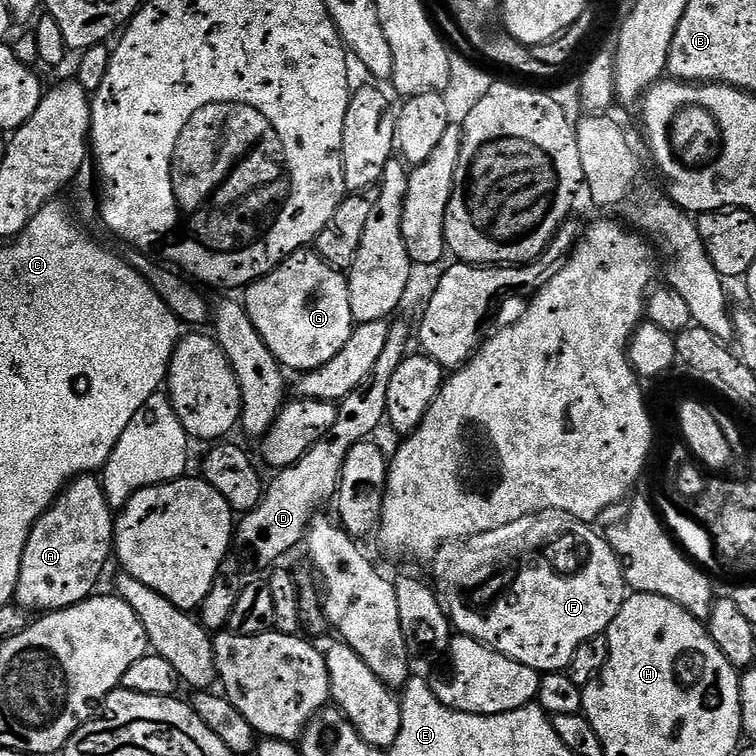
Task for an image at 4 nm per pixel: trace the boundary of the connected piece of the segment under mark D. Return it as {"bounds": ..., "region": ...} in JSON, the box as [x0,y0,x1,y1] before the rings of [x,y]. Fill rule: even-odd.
{"bounds":[234,324,409,564],"region":[[[392,324],[388,329],[386,348],[374,362],[374,370],[368,379],[359,384],[344,400],[339,401],[338,411],[334,418],[334,426],[327,436],[323,436],[298,462],[289,468],[281,468],[276,476],[267,485],[264,497],[260,499],[257,508],[252,509],[239,521],[234,536],[254,559],[260,564],[272,564],[280,560],[291,548],[301,547],[302,541],[307,537],[308,525],[317,519],[320,507],[331,501],[338,490],[338,482],[342,474],[342,462],[346,454],[358,442],[369,439],[385,423],[388,411],[386,410],[386,390],[390,386],[390,378],[394,378],[394,370],[409,355],[408,328],[404,324]]]}

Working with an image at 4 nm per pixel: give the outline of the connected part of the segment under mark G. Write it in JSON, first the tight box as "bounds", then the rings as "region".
{"bounds":[242,250,354,374],"region":[[[315,250],[290,254],[270,274],[247,285],[244,294],[242,303],[254,330],[258,330],[276,361],[285,369],[293,368],[296,374],[326,366],[350,342],[354,321],[348,277],[341,269],[326,263]]]}

